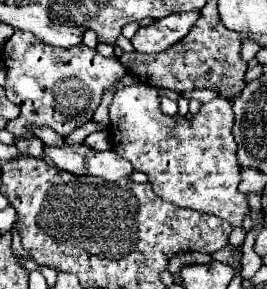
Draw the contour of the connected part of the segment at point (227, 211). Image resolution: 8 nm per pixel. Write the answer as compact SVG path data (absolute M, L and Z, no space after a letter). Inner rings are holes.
M150 85L124 87L114 95L110 105L115 151L132 163L134 171L148 175L148 183L158 197L178 207L216 215L232 227L240 227L248 213L248 203L244 193L238 191L242 177L236 163L232 123L232 103L220 97L204 103L194 121L180 115L164 115L158 89Z

